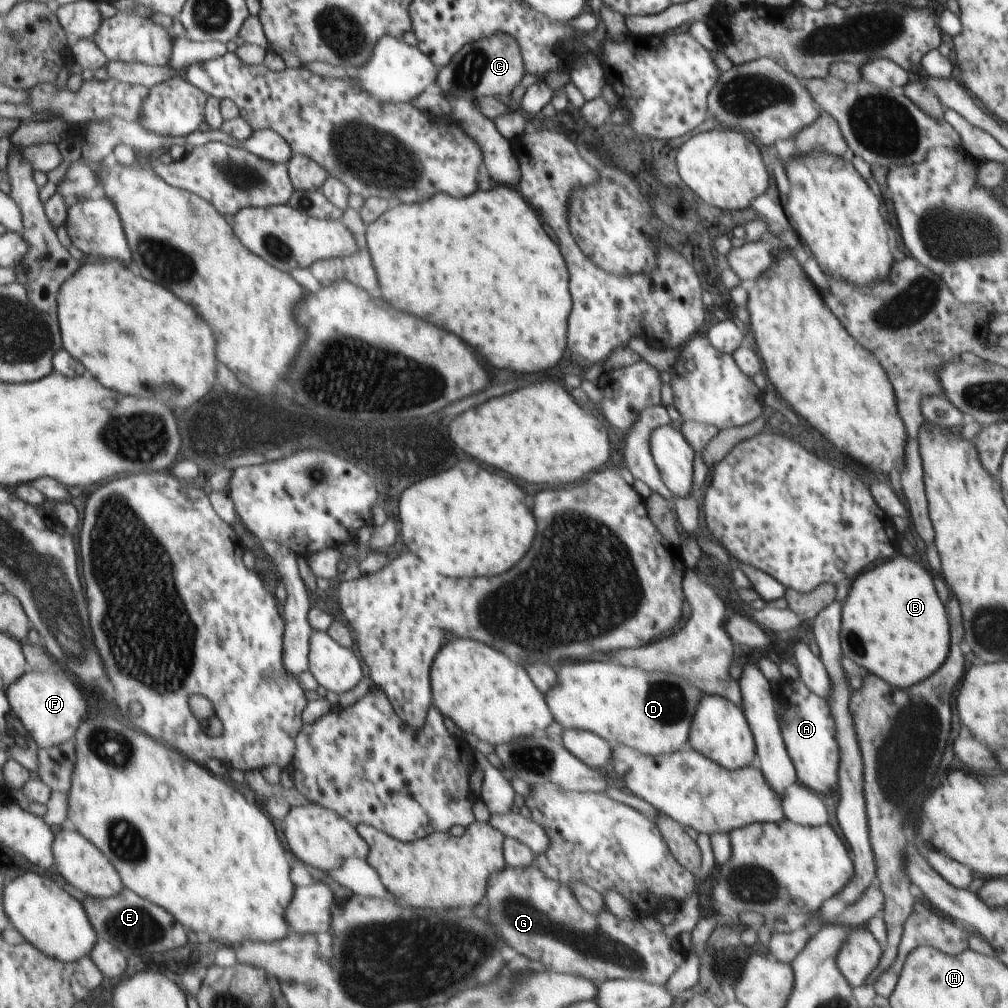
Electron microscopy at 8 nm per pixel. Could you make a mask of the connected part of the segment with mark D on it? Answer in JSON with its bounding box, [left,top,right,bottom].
[544,660,703,755]

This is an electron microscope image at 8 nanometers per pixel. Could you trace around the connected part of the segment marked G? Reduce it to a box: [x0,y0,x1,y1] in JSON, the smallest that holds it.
[482,865,687,985]

